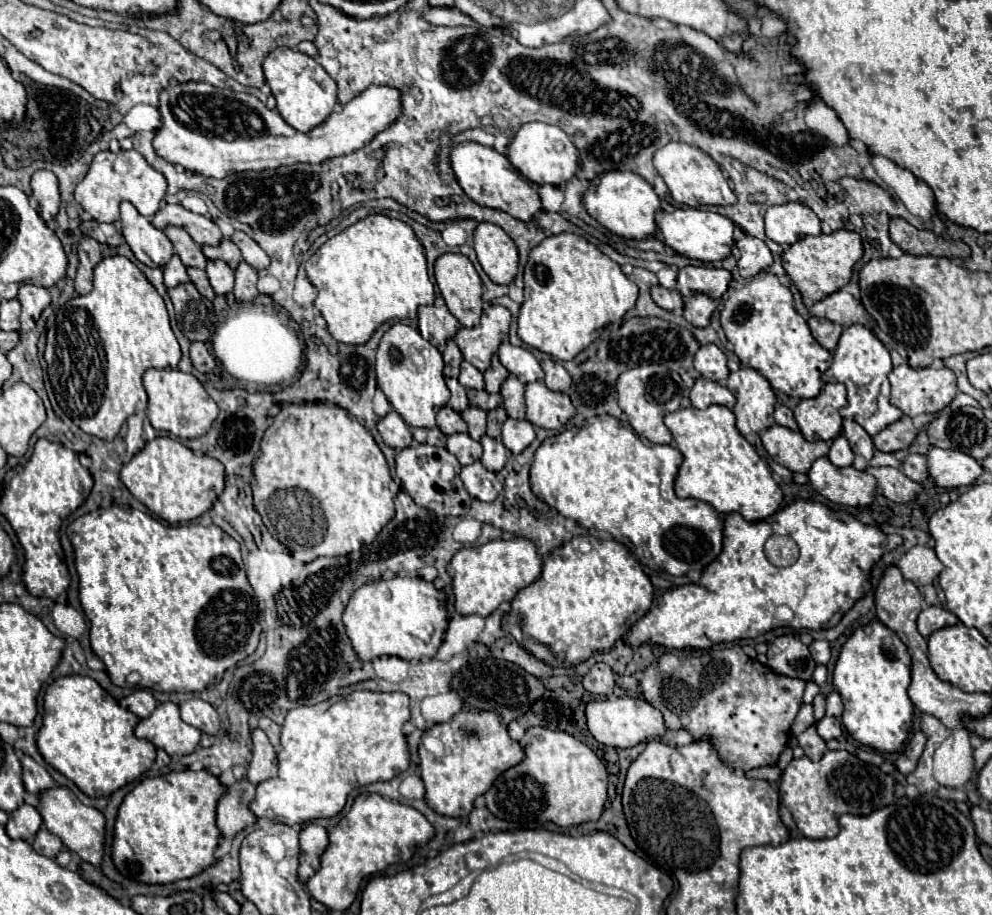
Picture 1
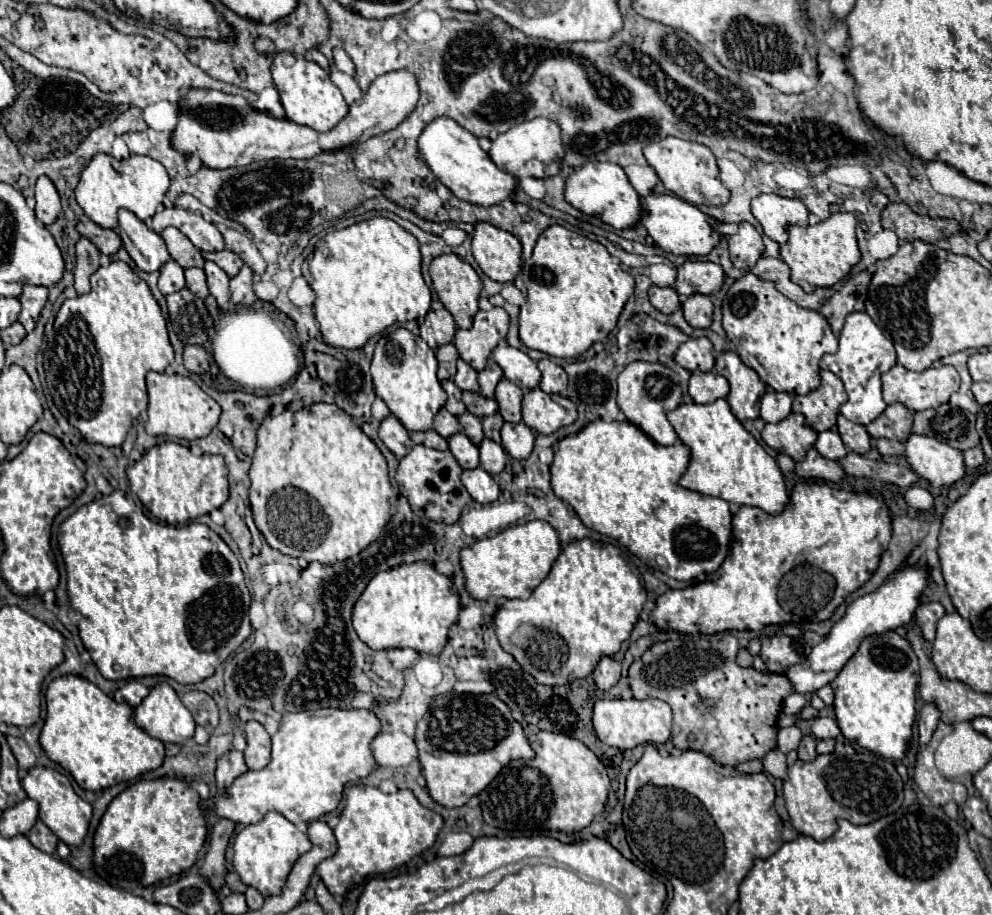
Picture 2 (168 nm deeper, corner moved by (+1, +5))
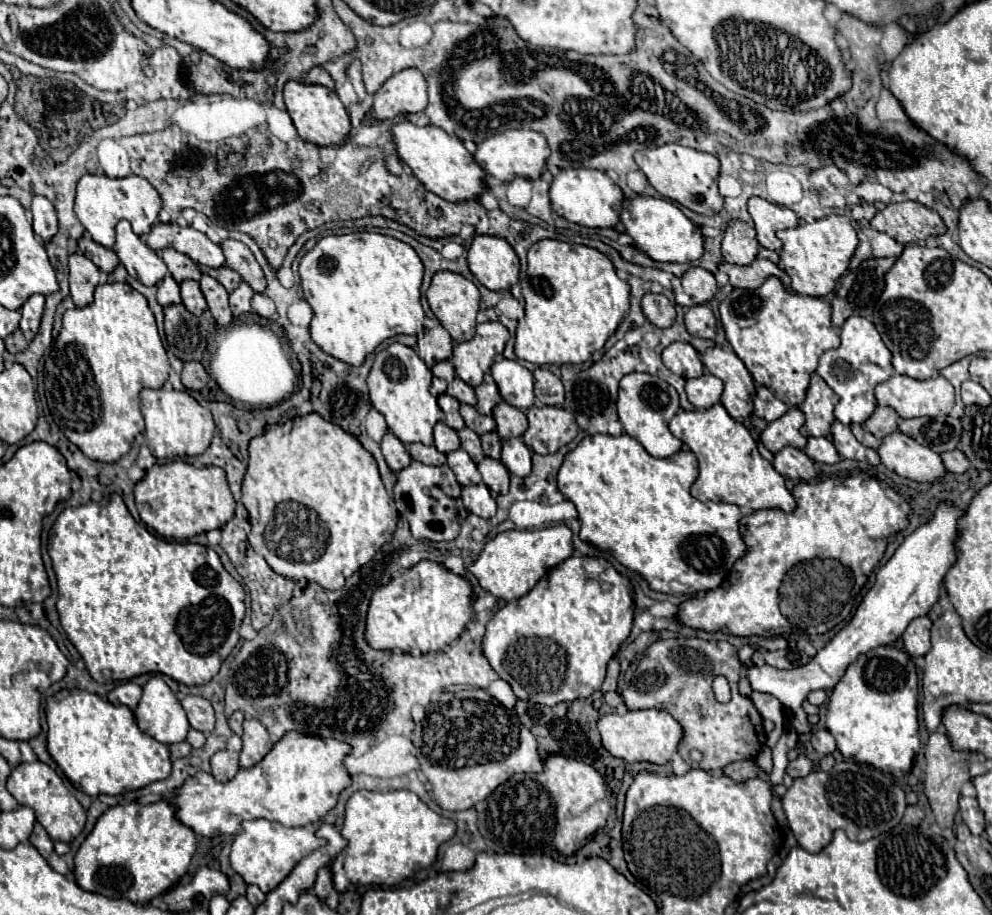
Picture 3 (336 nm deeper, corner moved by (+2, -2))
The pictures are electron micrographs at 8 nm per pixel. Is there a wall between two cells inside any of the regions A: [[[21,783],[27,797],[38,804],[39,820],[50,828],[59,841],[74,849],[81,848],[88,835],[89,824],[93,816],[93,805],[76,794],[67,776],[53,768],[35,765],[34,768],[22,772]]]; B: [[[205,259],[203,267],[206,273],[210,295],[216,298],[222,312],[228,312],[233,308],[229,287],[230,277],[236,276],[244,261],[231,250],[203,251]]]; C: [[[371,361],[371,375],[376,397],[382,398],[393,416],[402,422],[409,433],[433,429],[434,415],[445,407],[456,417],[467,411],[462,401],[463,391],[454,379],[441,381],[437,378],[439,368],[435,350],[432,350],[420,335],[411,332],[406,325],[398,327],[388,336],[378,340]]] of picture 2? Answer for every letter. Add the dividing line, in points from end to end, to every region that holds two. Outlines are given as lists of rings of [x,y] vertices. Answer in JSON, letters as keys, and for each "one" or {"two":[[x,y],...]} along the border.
{"A":"one","B":{"two":[[205,261],[213,261],[229,277]]},"C":{"two":[[441,381],[440,385],[446,395],[445,406]]}}

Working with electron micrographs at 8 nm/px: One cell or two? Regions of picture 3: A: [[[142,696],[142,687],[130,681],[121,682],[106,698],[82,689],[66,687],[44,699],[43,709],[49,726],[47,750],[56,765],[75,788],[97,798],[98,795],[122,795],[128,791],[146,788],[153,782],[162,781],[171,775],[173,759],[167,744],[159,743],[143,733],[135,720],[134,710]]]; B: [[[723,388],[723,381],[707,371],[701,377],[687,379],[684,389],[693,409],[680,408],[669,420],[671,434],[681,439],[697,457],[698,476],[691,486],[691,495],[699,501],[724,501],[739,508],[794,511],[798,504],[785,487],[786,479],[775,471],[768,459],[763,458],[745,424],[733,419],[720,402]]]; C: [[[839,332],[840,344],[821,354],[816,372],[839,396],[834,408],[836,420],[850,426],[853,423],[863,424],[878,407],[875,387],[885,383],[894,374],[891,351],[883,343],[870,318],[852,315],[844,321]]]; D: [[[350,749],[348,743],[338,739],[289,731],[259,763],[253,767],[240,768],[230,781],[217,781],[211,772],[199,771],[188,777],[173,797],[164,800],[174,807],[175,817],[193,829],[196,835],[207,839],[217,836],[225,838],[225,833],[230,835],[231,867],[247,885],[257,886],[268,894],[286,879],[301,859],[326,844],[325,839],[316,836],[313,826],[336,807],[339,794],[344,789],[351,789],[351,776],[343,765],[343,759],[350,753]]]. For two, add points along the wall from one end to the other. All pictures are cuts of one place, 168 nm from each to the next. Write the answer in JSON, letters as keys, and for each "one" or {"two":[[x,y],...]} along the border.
{"A":{"two":[[105,699],[116,705],[126,705],[133,710]]},"B":{"two":[[720,402],[716,402],[707,408],[693,408]]},"C":"one","D":{"two":[[313,825],[284,826],[268,818],[250,818],[231,837]]}}

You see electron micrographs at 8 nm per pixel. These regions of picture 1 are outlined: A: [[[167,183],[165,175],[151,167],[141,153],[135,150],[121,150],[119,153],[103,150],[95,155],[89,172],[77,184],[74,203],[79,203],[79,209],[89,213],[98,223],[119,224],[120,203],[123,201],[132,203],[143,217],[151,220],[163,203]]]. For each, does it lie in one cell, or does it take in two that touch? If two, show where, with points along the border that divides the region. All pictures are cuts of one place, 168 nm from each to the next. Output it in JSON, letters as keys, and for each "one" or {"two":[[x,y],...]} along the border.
{"A":"one"}

